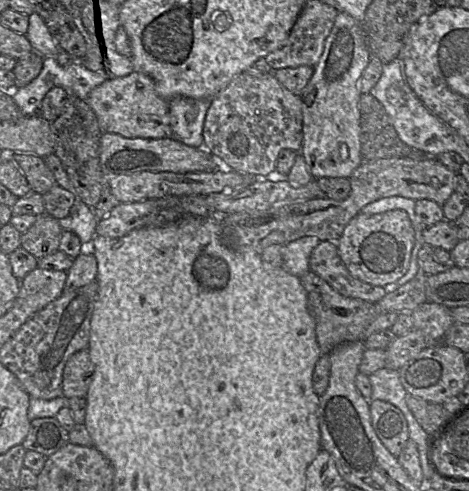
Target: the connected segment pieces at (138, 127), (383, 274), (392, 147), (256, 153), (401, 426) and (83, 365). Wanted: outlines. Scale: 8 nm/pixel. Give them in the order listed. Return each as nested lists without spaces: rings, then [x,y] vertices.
[[[142,72],[113,73],[89,93],[86,102],[94,111],[103,133],[126,138],[173,137],[169,101],[157,94],[153,79]]]
[[[394,209],[373,215],[358,213],[339,238],[338,252],[353,277],[374,286],[385,287],[407,273],[415,241],[414,227],[404,210]]]
[[[370,93],[361,94],[359,111],[362,162],[391,157],[409,157],[417,161],[437,159],[431,153],[405,144],[383,105]]]
[[[247,71],[235,77],[211,101],[207,111],[203,137],[205,146],[220,157],[229,168],[253,175],[267,176],[276,170],[278,154],[282,149],[301,151],[303,141],[302,100],[284,88],[271,73],[253,76]]]
[[[370,401],[372,427],[387,450],[398,457],[409,438],[406,418],[402,411],[386,401]]]
[[[89,349],[74,353],[63,370],[62,389],[66,398],[85,397],[94,374],[94,364]]]

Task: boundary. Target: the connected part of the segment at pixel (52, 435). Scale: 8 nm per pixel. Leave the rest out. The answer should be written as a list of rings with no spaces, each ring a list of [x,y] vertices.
[[[56,417],[31,420],[28,435],[21,443],[26,450],[33,450],[48,457],[69,442],[69,432]]]

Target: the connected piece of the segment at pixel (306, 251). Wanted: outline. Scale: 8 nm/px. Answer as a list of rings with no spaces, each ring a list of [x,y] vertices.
[[[304,236],[282,246],[284,269],[297,277],[310,270],[309,258],[312,250],[319,244],[316,236]]]

